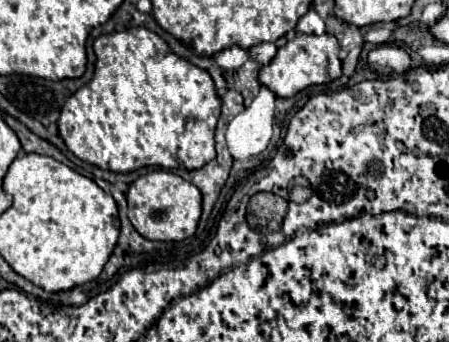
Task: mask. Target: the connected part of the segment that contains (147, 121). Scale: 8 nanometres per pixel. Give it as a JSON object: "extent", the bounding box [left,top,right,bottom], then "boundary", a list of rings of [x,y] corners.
{"extent":[59,27,221,173],"boundary":[[[131,27],[131,29],[125,29],[121,33],[109,33],[109,35],[99,35],[93,43],[95,47],[95,55],[97,55],[97,63],[95,63],[95,73],[93,73],[93,79],[81,87],[79,91],[75,91],[61,107],[61,115],[59,115],[59,135],[61,139],[65,141],[67,149],[71,149],[79,159],[87,161],[87,163],[93,163],[97,165],[99,169],[109,169],[109,171],[115,171],[115,173],[129,173],[129,171],[135,171],[139,167],[147,167],[147,165],[153,165],[153,167],[163,167],[163,169],[177,169],[177,167],[185,167],[187,171],[195,171],[195,169],[201,169],[205,163],[209,163],[213,157],[215,157],[215,123],[219,119],[219,111],[221,111],[221,99],[217,97],[217,91],[215,91],[215,85],[213,85],[213,79],[211,75],[205,71],[205,69],[199,69],[195,67],[193,63],[177,57],[169,45],[153,31],[145,29],[145,27]]]}

